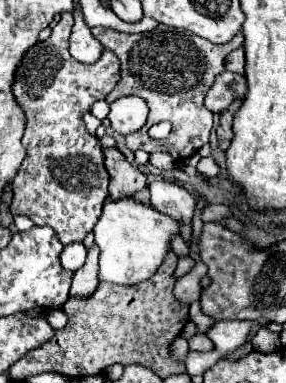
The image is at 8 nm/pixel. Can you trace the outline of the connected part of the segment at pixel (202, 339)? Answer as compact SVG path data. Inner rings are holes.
M195 334L193 338L189 338L189 348L205 352L205 350L213 350L213 342L207 338L207 334Z

